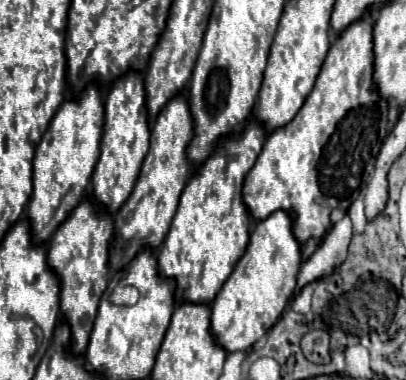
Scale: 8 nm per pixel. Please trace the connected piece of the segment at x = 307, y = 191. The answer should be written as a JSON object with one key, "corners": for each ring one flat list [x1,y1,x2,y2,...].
{"corners":[[364,16,362,20,348,26,332,42,322,70,316,78,314,90,306,98,296,118,290,124,268,134,264,148,254,168,246,174,242,188,242,198,248,206,250,216,254,220,266,220,276,210,284,210,292,218,292,232,300,246,304,246,310,238,320,240,332,226,332,212,336,208,342,208,342,212,346,212,348,206,360,196,360,188,374,170,380,146,388,136,388,116,390,106,376,94,372,86,372,18]]}

